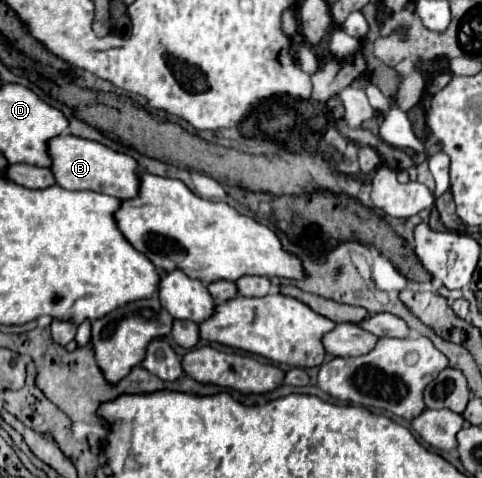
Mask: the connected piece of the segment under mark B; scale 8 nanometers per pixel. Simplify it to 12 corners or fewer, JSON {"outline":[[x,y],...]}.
{"outline":[[61,134],[51,172],[65,190],[121,200],[139,194],[129,154]]}

